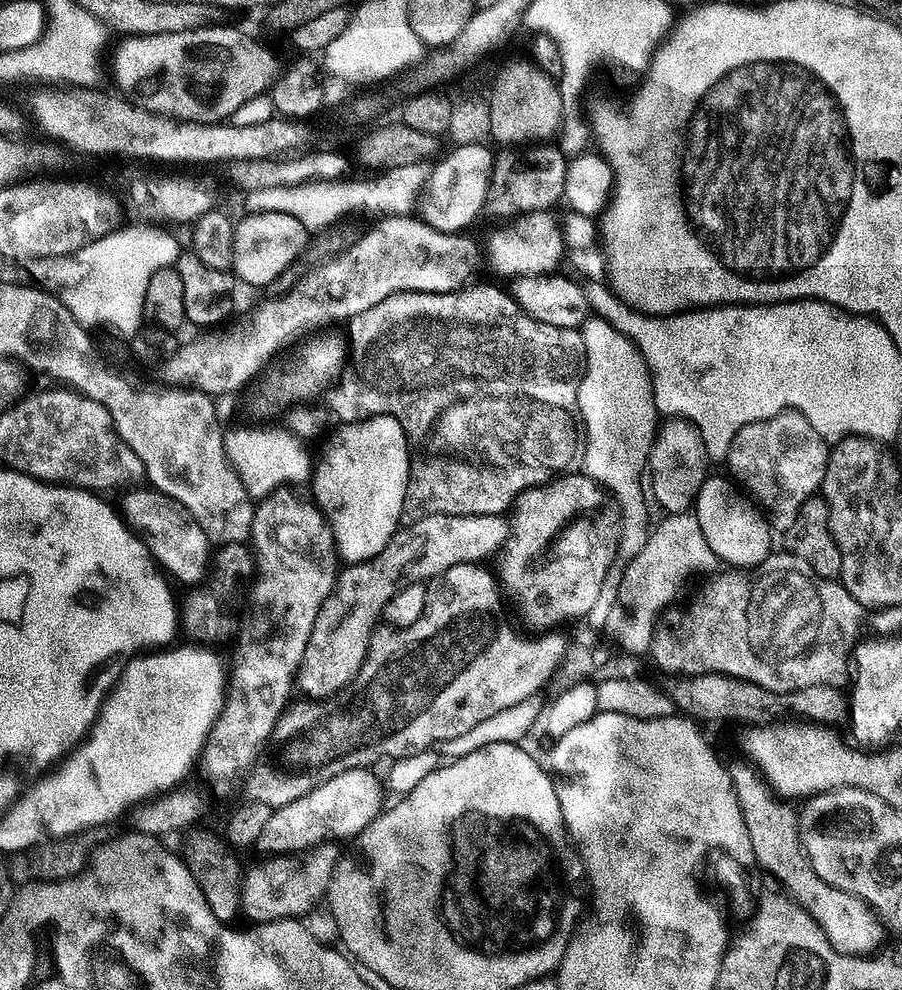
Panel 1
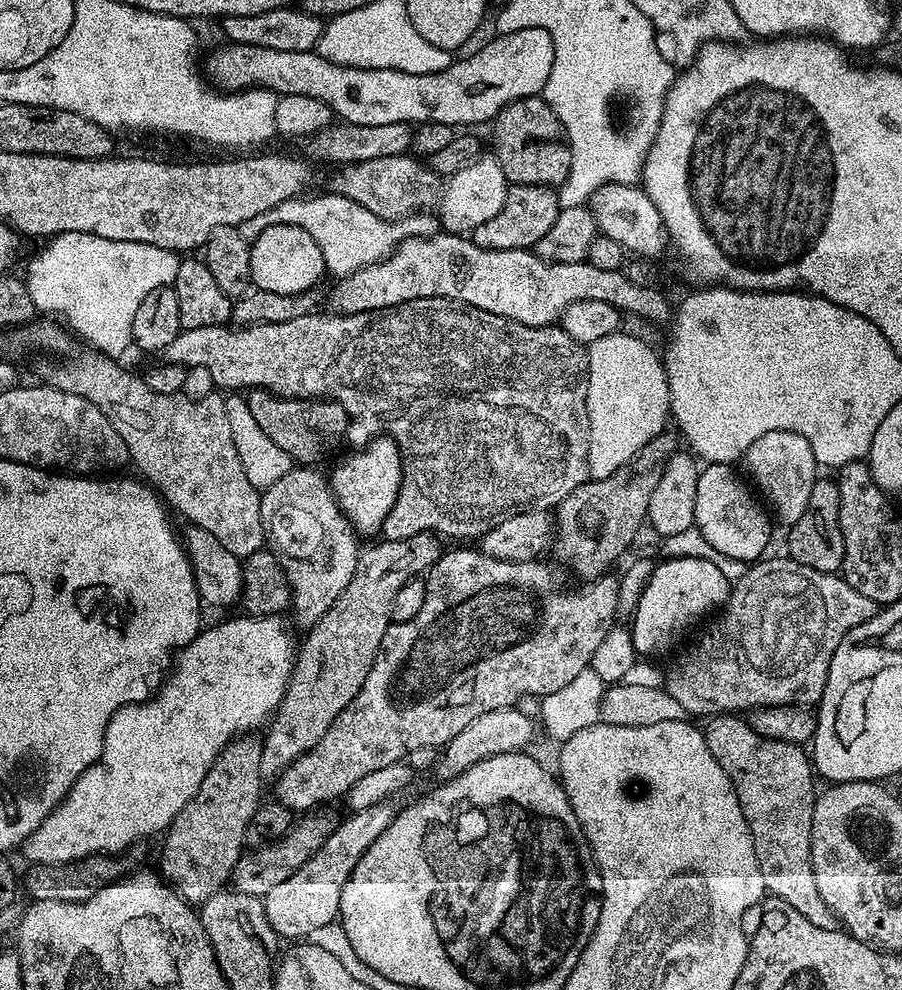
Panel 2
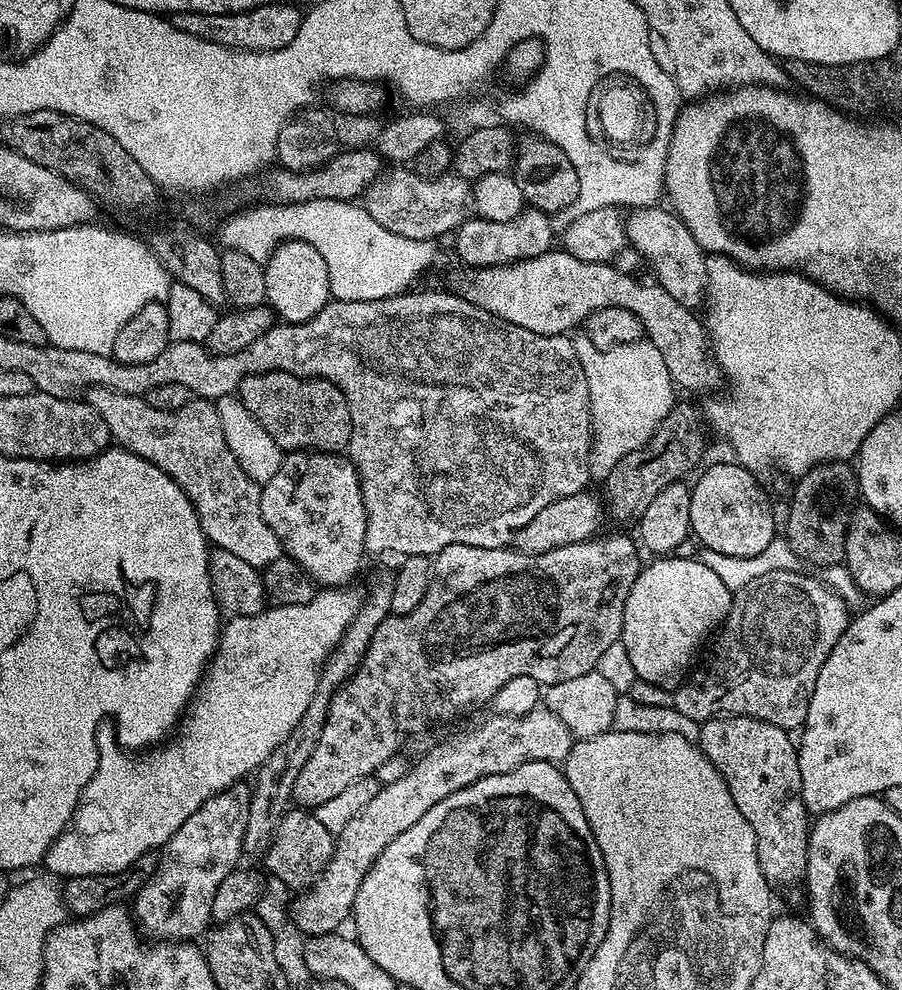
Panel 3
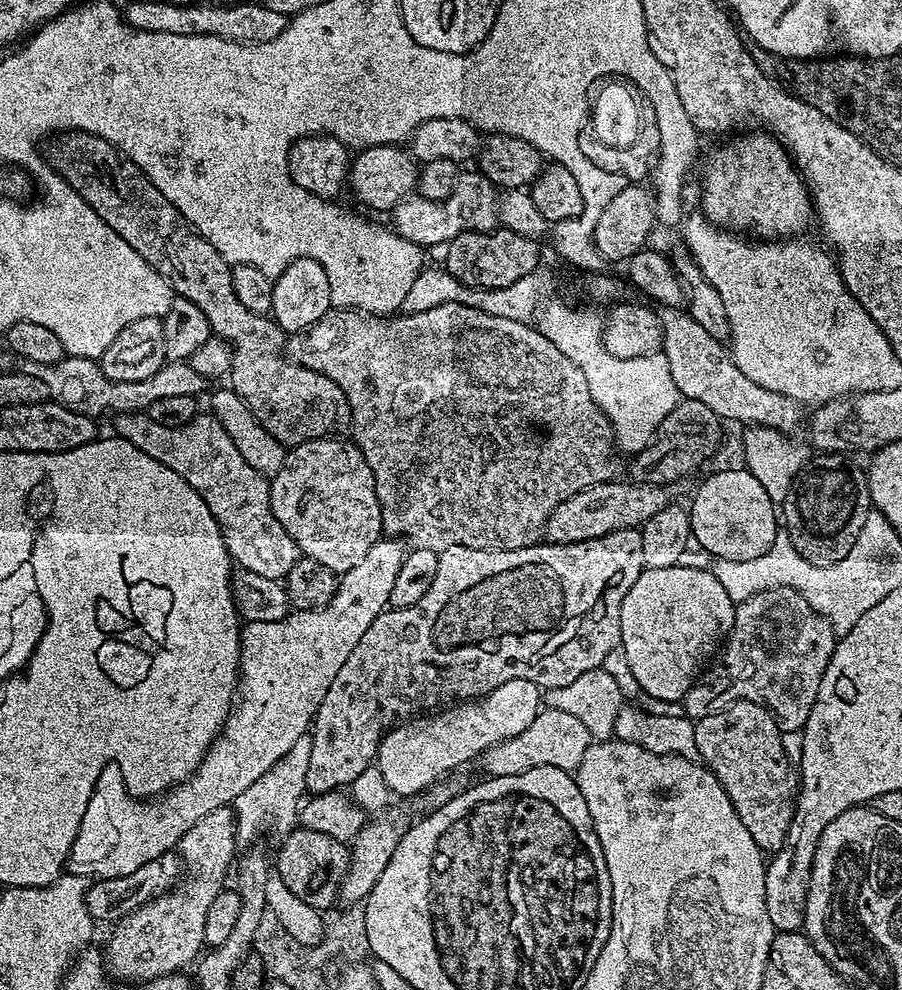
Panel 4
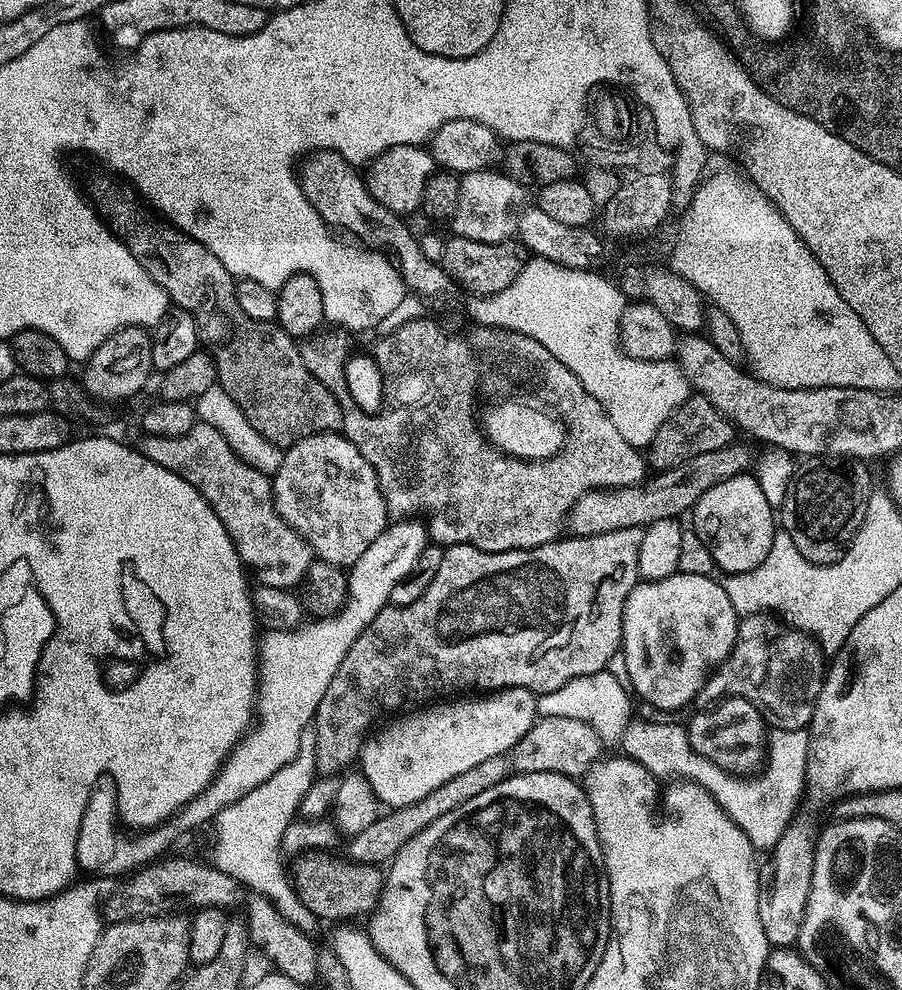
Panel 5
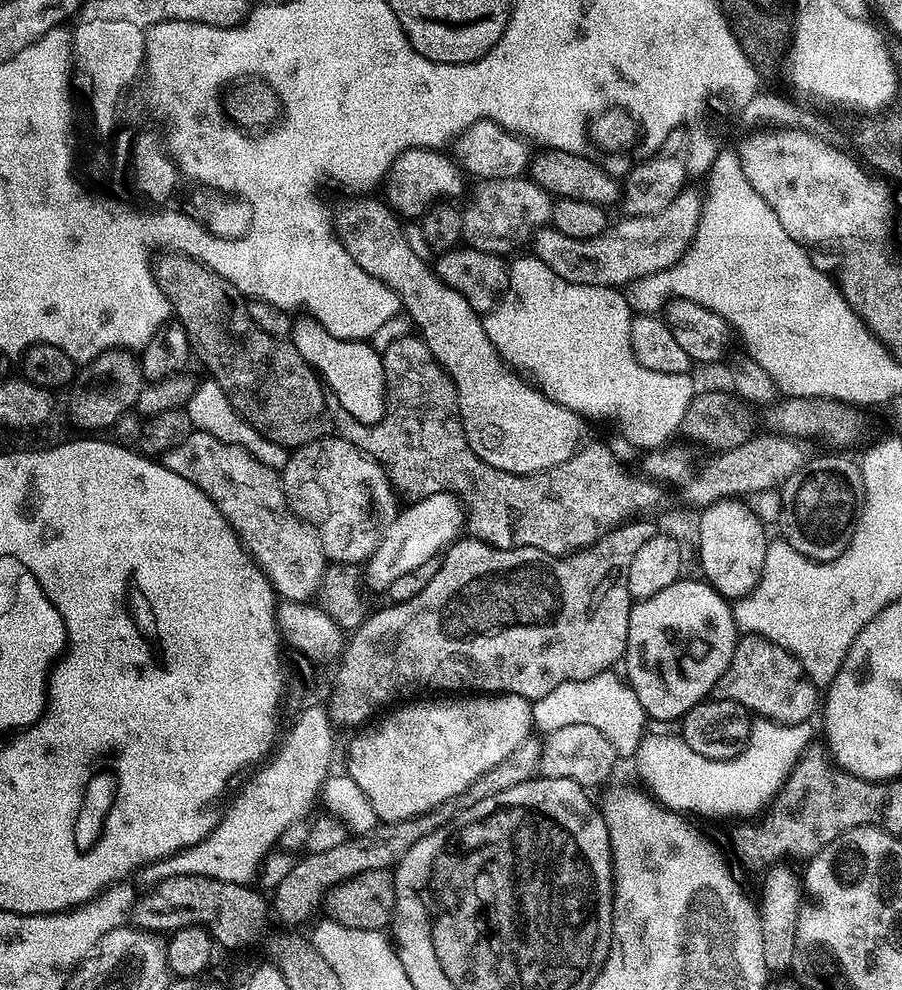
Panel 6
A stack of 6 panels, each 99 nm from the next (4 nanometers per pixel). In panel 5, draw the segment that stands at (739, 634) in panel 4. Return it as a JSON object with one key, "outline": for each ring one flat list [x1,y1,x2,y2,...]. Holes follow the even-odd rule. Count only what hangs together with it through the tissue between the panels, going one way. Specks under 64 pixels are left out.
{"outline":[[768,614,745,616,739,621,736,629,736,641,732,647,732,655,727,656,723,664,713,671,707,682,700,688,695,698,697,709,703,710,713,704,737,696,756,705,760,715,773,729,782,731,807,729,812,723,812,715,816,709,816,699,824,685,826,675,825,661,820,661,822,652,807,635,801,634,790,626,785,626]]}

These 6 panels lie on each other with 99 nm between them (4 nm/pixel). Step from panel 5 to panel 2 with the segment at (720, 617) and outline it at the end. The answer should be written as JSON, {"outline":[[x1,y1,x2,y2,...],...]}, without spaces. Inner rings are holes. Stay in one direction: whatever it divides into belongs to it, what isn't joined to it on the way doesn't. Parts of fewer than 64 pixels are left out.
{"outline":[[674,557,672,559,661,559,661,564,657,563,653,567,649,580,642,590,641,597,634,611,631,613,632,624,630,631,633,638,633,646,637,657,652,658,648,656,660,656,663,652,668,652,684,636,684,631,691,624,696,624,703,618,707,612,715,613,723,609,728,603,728,594,730,591,730,582,722,571,718,570,714,562,707,561,706,558]]}

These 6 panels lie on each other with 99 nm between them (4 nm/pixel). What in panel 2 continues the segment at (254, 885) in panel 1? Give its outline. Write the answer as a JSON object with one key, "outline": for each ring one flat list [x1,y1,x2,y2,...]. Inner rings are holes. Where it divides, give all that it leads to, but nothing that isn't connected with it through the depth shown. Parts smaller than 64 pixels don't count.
{"outline":[[388,802,375,804,366,810,348,814,344,821,341,819,333,832,326,838,326,842,322,842,319,850,299,870,290,874,290,878,286,878,286,882,274,886,274,890,270,890,270,894,262,897,264,913,271,931,274,930,278,935,285,936,286,939,292,940,291,942,296,942,301,938,307,938,313,930,333,923,339,917,342,886,346,886,354,866,358,866,358,858,362,858,362,854,366,854,366,850,370,850,370,846,374,846,374,842,378,842,378,834,382,834,382,830,386,830,386,826,390,826,390,822,396,816,397,809,391,808,390,805,391,803]]}

